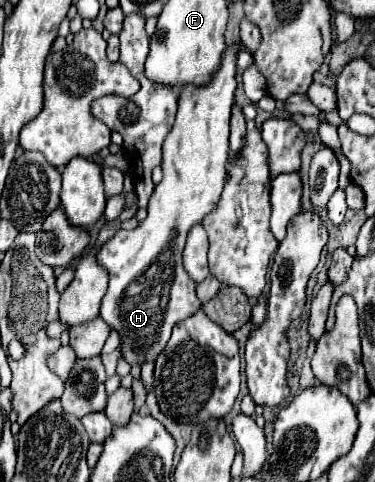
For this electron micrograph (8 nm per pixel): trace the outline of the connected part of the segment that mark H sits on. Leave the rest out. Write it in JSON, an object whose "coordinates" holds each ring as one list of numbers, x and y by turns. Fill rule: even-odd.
{"coordinates":[[237,42,227,46,217,72,211,76,207,84,185,84,181,88,175,124,163,142,163,180,155,186,155,192,149,200,147,218,135,230,119,230,97,254,99,264,109,272,109,288,101,304,101,318,107,320,107,324,121,334,121,354,129,364,145,364,149,360,155,360,169,342,171,328,179,320,191,316,201,308,201,302,195,296,195,282,181,264,181,252,189,228,193,224,199,224,205,218,205,214,209,214,215,208,225,184,225,164,229,154,229,118,231,108,235,104,235,74,239,52,241,46]]}

